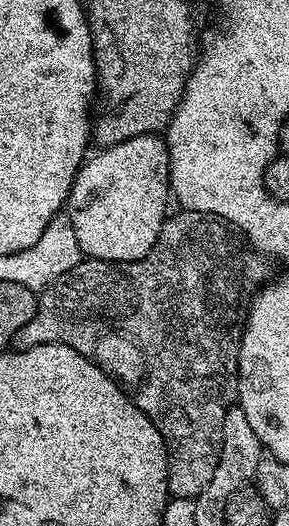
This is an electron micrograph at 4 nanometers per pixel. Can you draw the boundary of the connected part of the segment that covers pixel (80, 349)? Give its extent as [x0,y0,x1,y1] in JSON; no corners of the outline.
[20,210,268,500]

